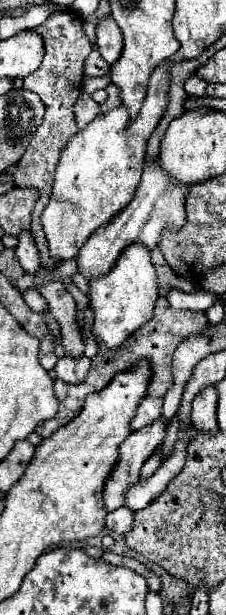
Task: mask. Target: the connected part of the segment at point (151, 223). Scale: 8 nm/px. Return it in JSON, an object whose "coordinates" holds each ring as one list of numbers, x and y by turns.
{"coordinates":[[158,159,154,161,146,161,144,163,144,175,142,181,138,185,138,191,134,195,134,199,128,203,126,209,122,209,114,221,110,221,106,227,98,229,82,247,76,263,78,263,78,273,82,273,88,281,106,275,114,263,118,261,120,253,132,245,132,243,142,243,148,249,154,249,162,237,164,229,170,231,180,231,186,219,186,209,184,209,184,201,186,201,186,191,190,187,188,185,174,185,174,181,170,179,170,175,164,175,162,165,158,163]]}

